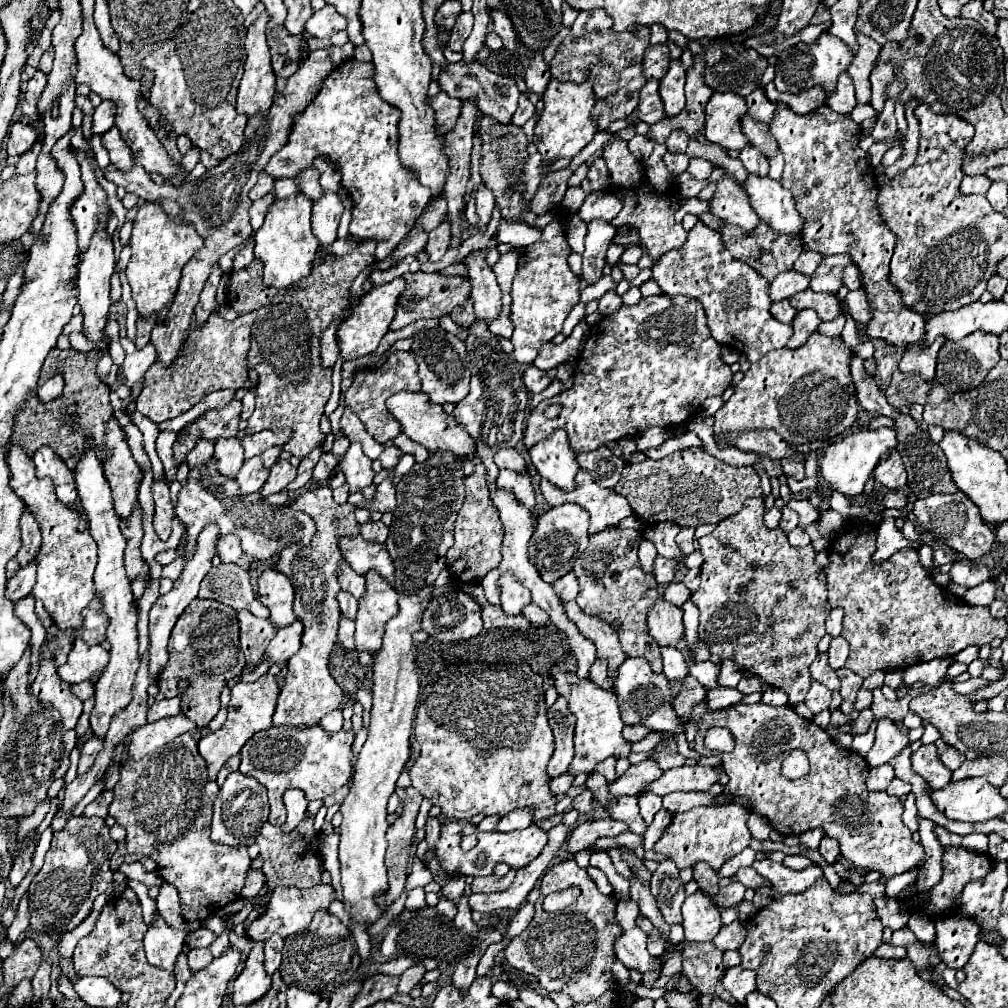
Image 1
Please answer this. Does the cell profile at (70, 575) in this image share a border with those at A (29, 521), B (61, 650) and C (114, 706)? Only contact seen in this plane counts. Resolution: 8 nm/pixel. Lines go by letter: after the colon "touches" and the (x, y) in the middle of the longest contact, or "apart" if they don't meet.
A: touches (39, 530)
B: touches (48, 613)
C: touches (96, 559)

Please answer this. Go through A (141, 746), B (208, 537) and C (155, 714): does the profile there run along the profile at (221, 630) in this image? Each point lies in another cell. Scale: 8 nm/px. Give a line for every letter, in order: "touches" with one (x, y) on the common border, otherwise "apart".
A: touches (189, 718)
B: touches (170, 635)
C: touches (179, 699)

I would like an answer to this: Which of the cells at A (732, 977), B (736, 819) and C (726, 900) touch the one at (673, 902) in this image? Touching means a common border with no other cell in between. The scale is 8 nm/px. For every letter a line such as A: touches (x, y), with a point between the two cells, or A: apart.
A: apart
B: touches (674, 862)
C: apart

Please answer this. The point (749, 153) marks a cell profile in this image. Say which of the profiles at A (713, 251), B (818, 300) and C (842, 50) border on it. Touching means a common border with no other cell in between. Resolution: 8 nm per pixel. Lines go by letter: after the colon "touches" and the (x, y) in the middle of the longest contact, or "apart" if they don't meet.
A: apart
B: apart
C: apart

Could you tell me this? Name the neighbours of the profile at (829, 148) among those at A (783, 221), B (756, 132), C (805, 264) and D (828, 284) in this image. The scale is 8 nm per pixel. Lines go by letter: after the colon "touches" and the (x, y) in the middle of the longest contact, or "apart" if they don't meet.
A: touches (794, 206)
B: touches (773, 137)
C: touches (815, 251)
D: touches (840, 254)

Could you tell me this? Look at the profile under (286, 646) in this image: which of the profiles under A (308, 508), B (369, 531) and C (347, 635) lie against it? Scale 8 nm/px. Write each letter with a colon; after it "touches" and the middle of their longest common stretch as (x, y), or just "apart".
A: touches (300, 640)
B: apart
C: apart

